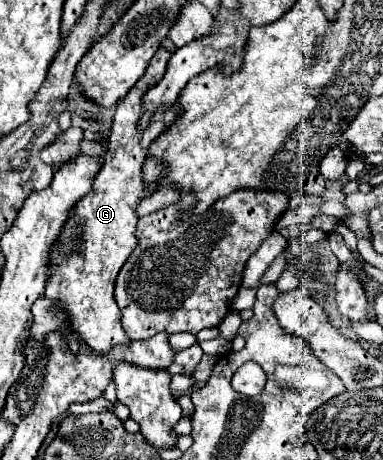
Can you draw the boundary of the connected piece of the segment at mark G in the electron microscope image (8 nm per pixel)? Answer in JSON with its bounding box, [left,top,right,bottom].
[45,47,179,353]

